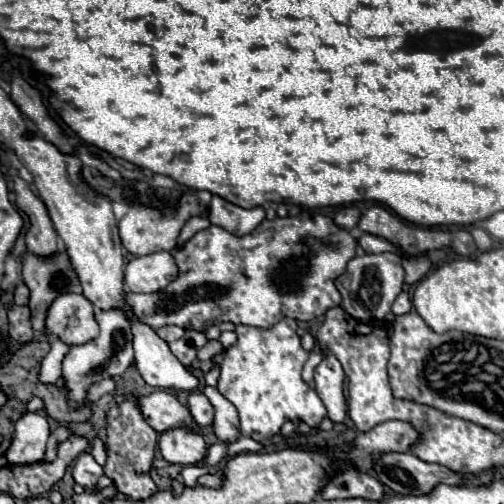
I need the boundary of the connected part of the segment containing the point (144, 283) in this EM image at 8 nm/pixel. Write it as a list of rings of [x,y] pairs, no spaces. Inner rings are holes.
[[[170,252],[136,256],[126,264],[124,284],[130,292],[158,292],[176,278],[176,264]]]

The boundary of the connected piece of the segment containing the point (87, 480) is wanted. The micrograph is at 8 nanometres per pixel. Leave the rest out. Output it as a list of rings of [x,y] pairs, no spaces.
[[[82,452],[76,460],[74,460],[74,466],[72,466],[72,476],[74,480],[84,486],[86,490],[94,490],[98,478],[104,474],[102,466],[90,456],[90,452]]]

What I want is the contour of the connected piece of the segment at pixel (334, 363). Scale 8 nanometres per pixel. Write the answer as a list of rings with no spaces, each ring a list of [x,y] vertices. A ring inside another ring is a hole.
[[[328,354],[314,372],[314,382],[324,406],[328,410],[328,418],[334,424],[342,424],[346,420],[346,400],[344,400],[344,370],[334,354]]]

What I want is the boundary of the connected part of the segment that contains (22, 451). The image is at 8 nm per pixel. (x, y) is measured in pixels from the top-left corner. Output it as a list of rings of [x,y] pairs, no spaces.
[[[24,414],[16,422],[12,444],[6,452],[10,464],[34,464],[44,458],[50,436],[48,420],[40,414]]]

